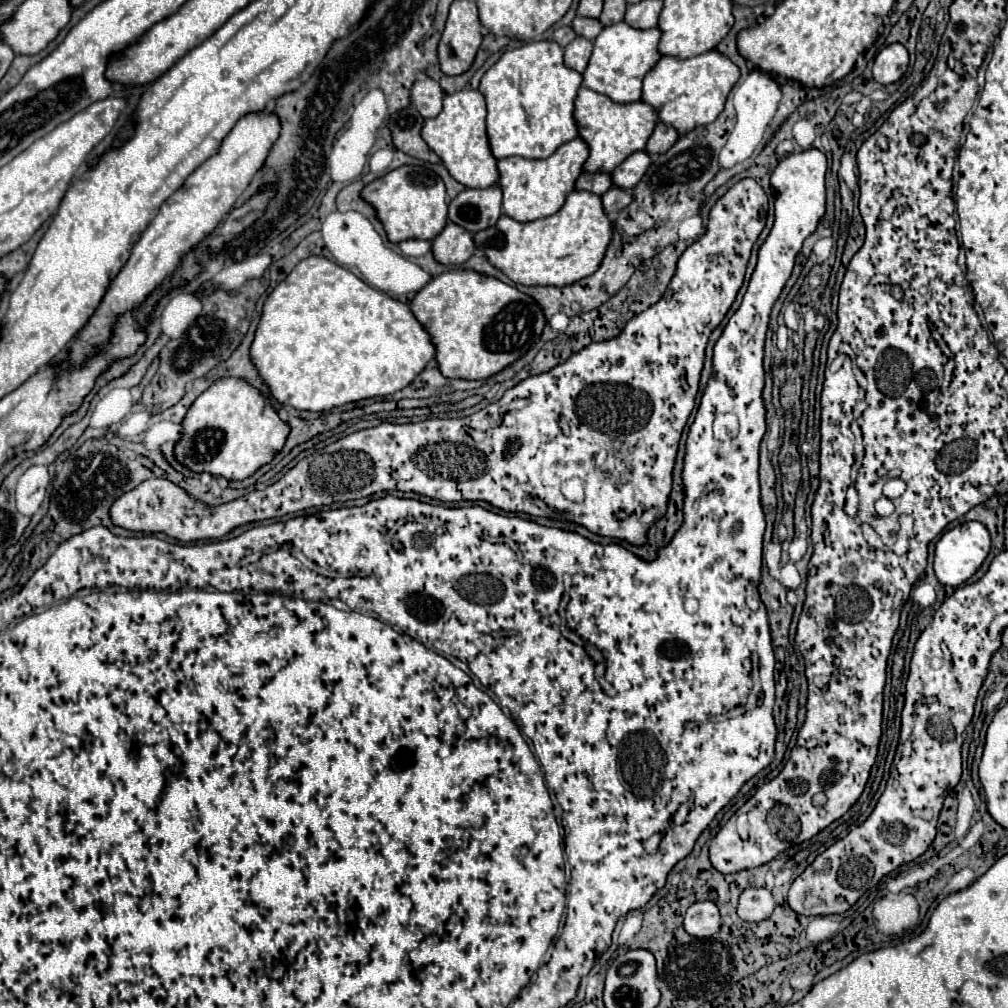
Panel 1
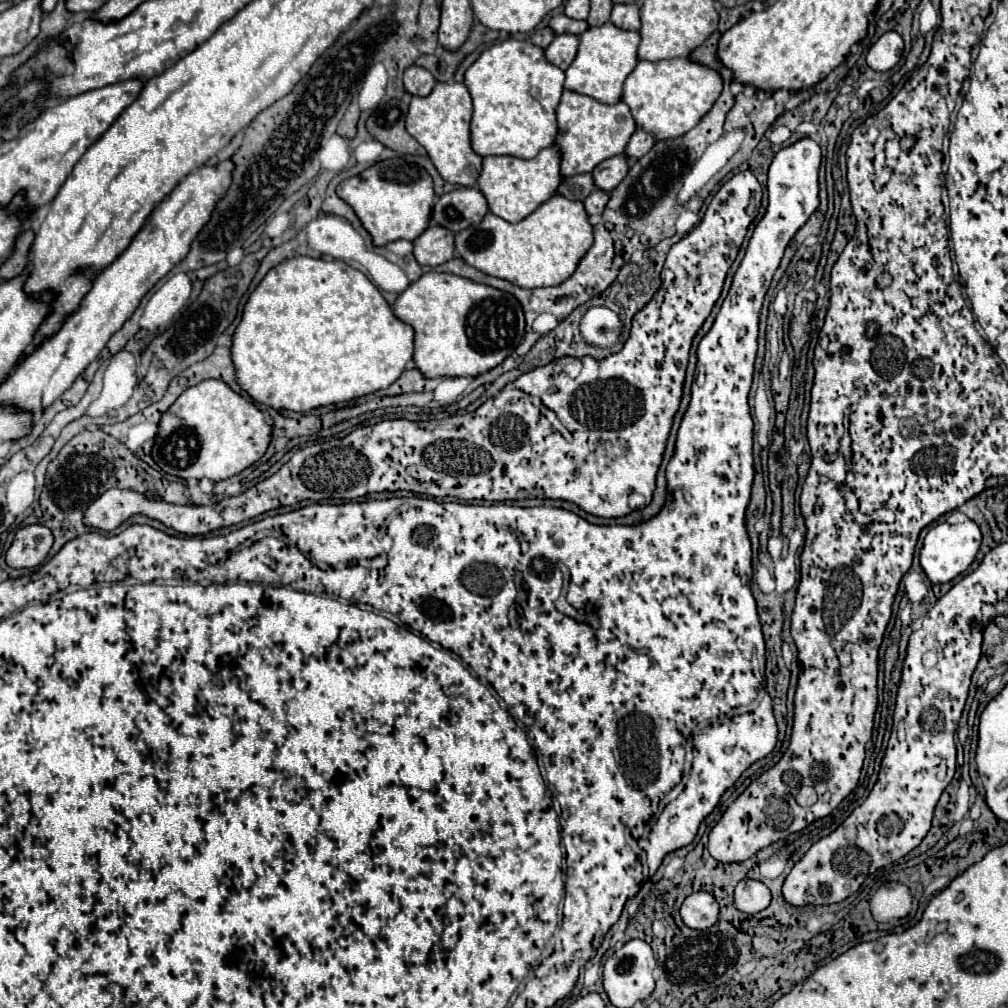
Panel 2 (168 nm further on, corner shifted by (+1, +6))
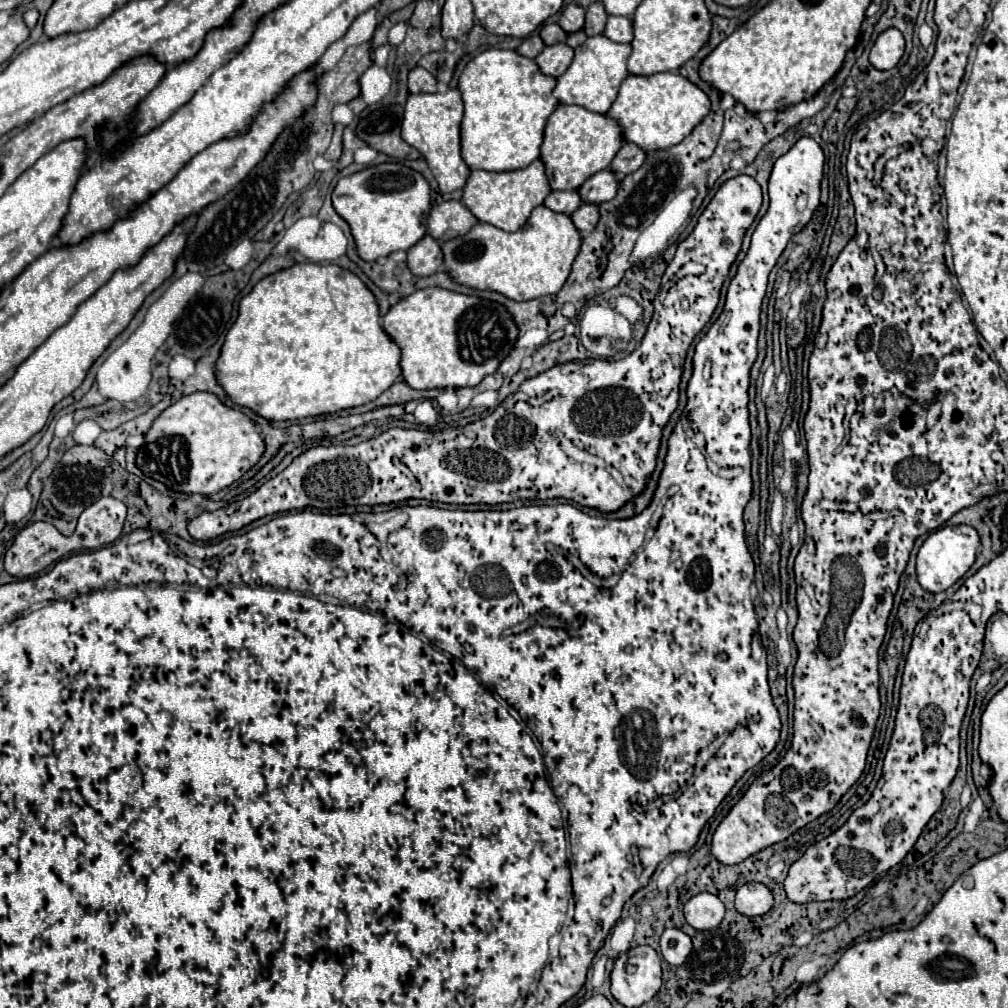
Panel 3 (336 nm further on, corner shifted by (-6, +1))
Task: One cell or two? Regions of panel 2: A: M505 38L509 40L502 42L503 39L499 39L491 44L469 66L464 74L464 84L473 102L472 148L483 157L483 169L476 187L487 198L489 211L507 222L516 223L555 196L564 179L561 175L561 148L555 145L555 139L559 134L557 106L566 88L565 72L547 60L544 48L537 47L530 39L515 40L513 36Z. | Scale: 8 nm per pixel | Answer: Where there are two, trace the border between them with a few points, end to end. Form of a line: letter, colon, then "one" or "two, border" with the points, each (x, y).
A: two, border (554, 145), (541, 149), (533, 157), (529, 158), (508, 154), (492, 154), (483, 157)

